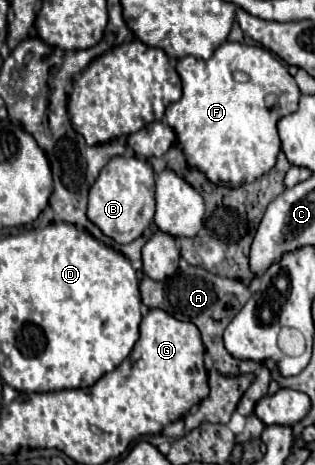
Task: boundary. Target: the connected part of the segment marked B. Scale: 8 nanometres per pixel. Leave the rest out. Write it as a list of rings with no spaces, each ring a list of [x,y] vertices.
[[[113,157],[99,173],[89,189],[87,219],[95,223],[103,235],[117,243],[131,243],[151,225],[155,213],[155,171],[147,161],[137,157]]]

